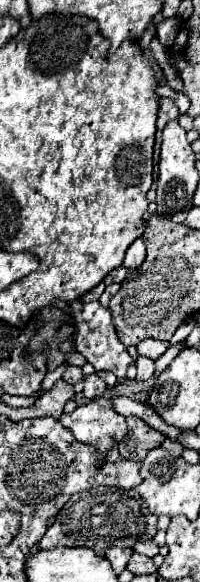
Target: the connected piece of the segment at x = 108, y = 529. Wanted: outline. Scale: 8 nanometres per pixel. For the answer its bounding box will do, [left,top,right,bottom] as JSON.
[38,487,156,557]

